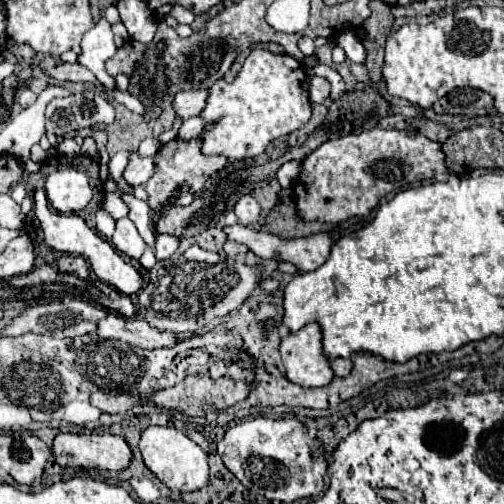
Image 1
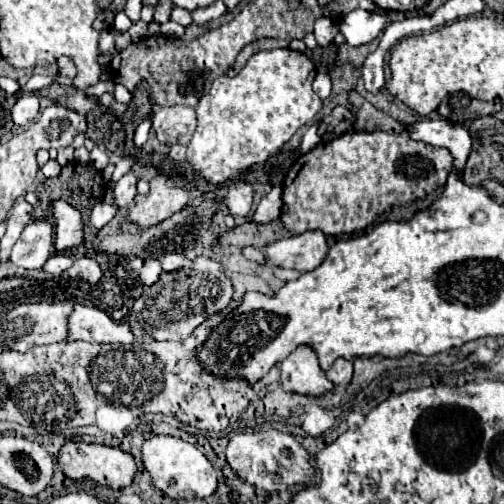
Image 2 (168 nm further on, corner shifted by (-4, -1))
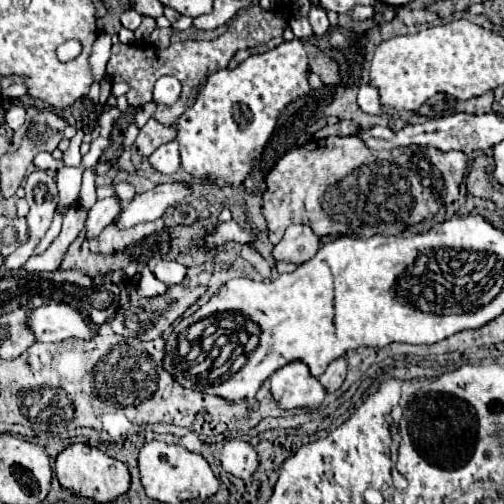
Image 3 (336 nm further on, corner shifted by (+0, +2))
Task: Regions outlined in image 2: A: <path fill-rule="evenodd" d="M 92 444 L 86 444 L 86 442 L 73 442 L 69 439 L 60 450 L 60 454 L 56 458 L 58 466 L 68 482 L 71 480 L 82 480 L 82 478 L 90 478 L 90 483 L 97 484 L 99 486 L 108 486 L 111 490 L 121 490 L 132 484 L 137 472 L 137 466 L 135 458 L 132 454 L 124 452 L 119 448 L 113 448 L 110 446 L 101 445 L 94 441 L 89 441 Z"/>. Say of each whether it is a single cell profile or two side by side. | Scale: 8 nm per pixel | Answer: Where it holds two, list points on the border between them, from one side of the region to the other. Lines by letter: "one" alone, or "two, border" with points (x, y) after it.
A: one

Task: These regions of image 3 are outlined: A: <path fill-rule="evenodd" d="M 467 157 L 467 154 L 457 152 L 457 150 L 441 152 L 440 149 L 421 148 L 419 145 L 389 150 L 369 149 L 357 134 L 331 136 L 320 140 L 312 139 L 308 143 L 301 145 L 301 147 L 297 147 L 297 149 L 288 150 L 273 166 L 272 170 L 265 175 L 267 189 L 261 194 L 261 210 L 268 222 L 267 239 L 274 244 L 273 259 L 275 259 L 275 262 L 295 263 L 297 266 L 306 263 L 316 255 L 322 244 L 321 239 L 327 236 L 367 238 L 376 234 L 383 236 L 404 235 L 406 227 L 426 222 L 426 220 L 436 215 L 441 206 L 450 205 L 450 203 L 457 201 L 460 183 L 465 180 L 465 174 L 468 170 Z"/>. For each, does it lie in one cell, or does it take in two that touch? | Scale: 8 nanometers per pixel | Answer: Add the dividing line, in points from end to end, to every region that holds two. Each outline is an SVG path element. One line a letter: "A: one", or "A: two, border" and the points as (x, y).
A: two, border (321, 238), (307, 224), (294, 223), (274, 245)

